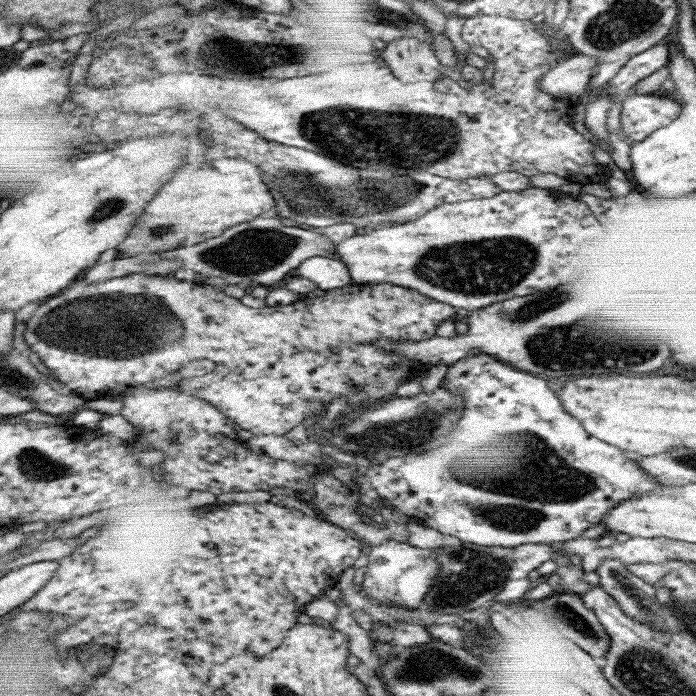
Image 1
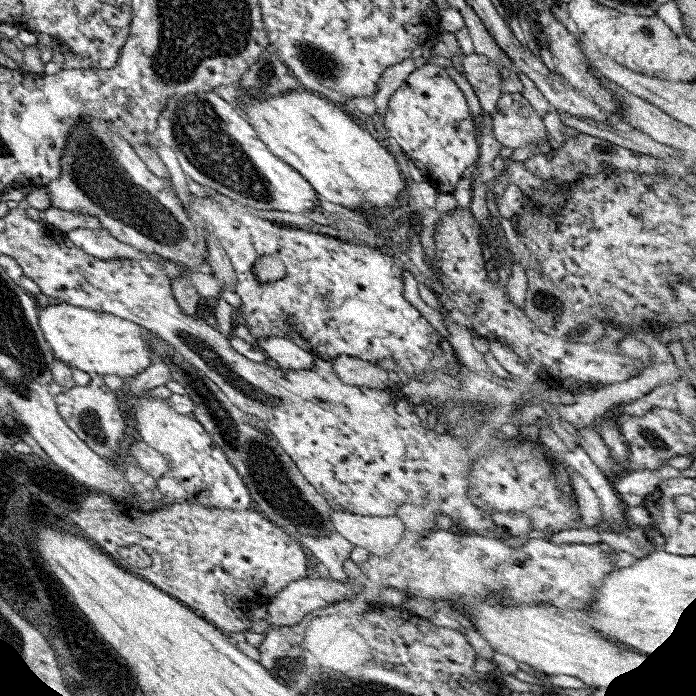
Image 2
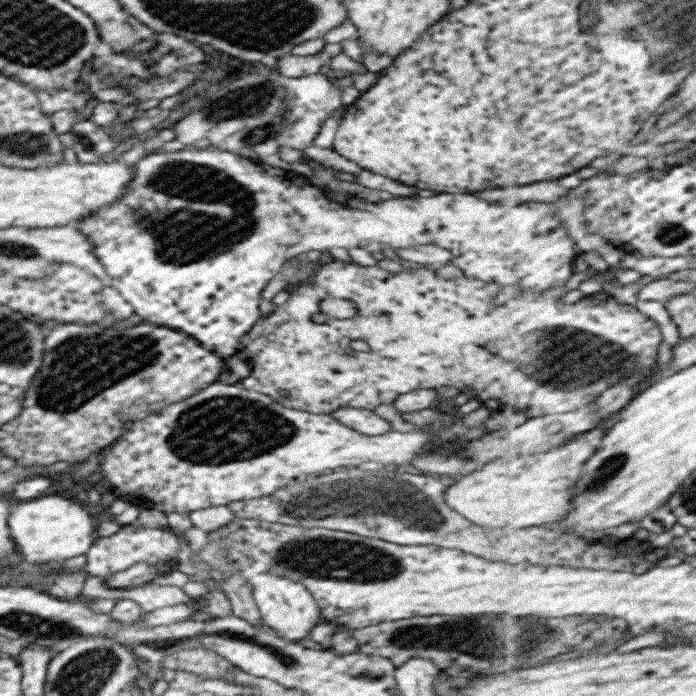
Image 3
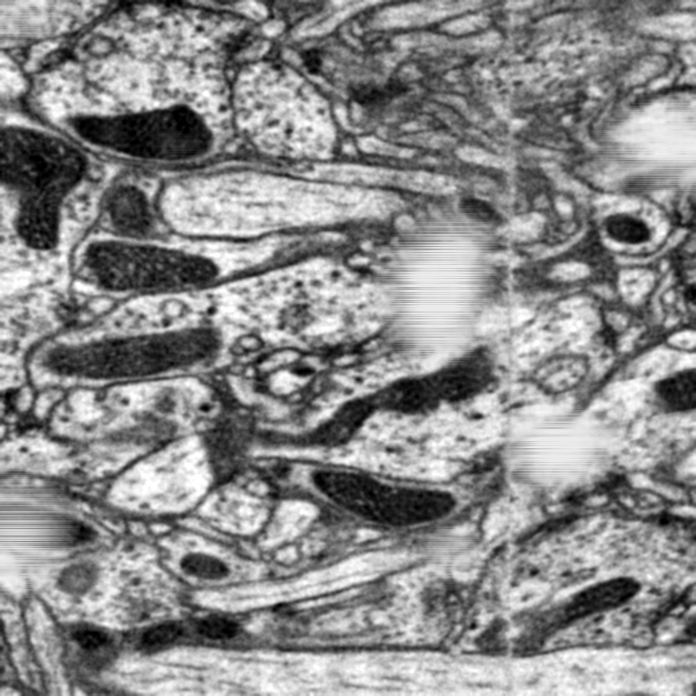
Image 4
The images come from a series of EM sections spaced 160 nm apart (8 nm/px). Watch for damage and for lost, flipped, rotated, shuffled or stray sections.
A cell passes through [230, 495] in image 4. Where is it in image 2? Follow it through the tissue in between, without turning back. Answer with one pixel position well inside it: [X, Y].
[196, 462]

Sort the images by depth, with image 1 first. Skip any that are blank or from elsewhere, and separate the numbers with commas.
1, 3, 2, 4

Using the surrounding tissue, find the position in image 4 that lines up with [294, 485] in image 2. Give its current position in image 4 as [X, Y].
[386, 490]

